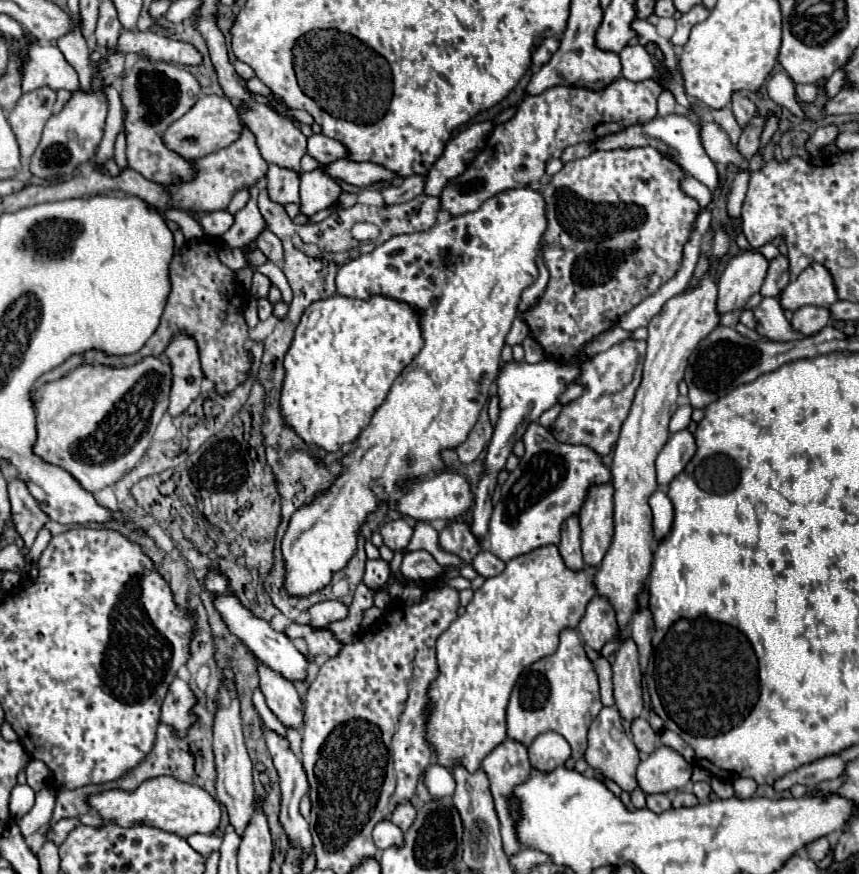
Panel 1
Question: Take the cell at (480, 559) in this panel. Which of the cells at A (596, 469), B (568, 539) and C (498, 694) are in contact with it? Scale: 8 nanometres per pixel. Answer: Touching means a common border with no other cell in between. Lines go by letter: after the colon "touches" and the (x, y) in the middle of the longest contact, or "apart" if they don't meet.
A: touches (494, 554)
B: apart
C: touches (498, 573)

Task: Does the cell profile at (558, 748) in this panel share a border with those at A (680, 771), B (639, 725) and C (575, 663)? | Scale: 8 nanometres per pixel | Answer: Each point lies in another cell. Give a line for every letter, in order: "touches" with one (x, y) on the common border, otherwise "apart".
A: apart
B: apart
C: touches (562, 736)

